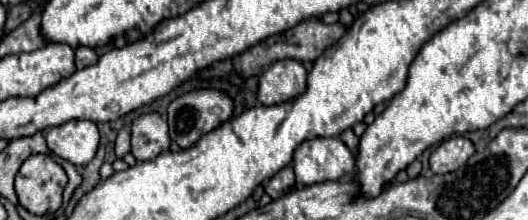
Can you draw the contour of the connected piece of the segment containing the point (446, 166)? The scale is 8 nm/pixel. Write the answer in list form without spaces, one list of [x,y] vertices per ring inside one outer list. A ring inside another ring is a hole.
[[[467,137],[445,139],[429,157],[429,167],[433,173],[447,173],[463,167],[467,159],[475,153],[473,143]]]

